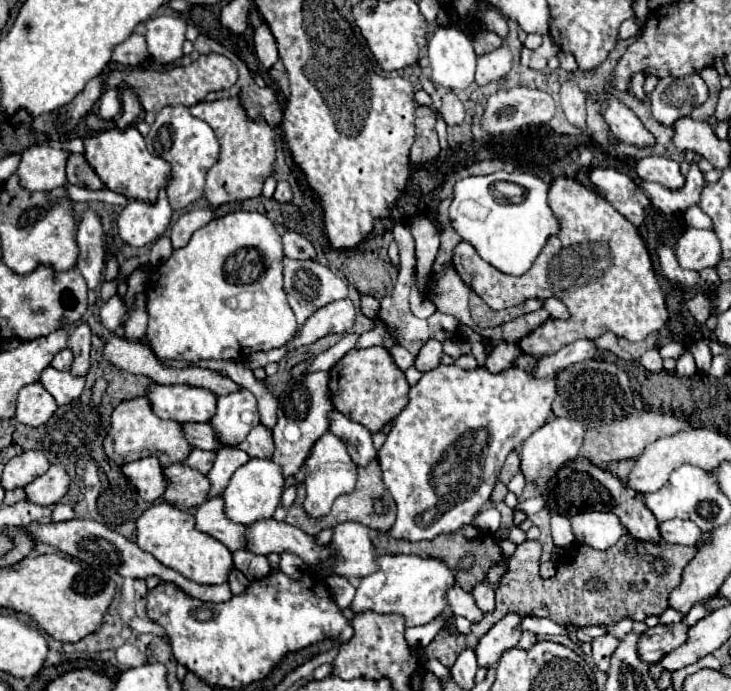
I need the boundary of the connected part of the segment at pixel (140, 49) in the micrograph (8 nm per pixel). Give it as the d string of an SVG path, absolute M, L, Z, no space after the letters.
M131 34L125 42L117 44L113 48L113 62L117 64L123 64L123 66L137 66L141 64L145 58L147 58L147 44L145 44L145 38L141 34Z

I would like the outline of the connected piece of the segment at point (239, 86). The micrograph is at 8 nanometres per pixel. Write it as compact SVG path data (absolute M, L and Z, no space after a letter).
M229 52L229 58L239 68L239 80L235 82L233 88L209 93L205 100L212 101L239 95L241 106L247 110L249 118L252 120L267 120L272 127L277 127L281 122L281 106L279 106L279 102L275 98L275 92L271 88L267 88L267 86L259 88L253 82L253 76L251 76L249 68L245 66L243 60L237 58L237 54Z

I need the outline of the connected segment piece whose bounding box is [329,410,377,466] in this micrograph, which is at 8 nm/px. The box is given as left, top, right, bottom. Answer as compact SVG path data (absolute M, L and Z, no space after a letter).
M331 410L329 414L329 432L347 446L347 452L357 466L367 466L377 456L371 442L371 432L359 422L343 416L339 410Z

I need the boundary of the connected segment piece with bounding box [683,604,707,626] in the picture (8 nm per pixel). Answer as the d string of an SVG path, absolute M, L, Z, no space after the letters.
M699 604L699 606L693 606L691 608L691 612L683 618L683 622L687 624L687 626L695 626L701 618L705 618L707 616L707 610L703 608L703 604Z

